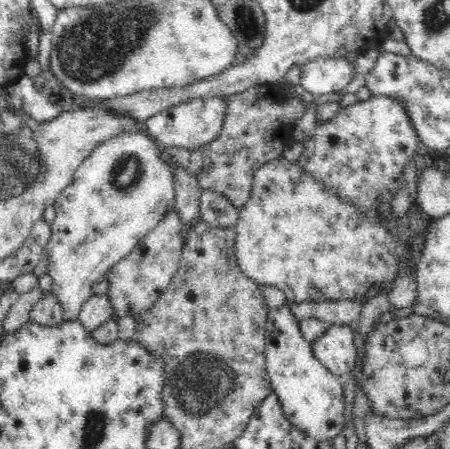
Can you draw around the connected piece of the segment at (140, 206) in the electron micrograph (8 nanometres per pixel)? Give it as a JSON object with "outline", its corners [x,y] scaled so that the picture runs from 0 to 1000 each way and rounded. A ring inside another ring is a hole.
{"outline":[[[320,287],[267,296],[222,321],[171,376],[164,401],[120,448],[122,486],[113,494],[111,539],[102,548],[104,608],[118,619],[113,650],[129,661],[142,710],[176,708],[187,673],[207,657],[204,637],[231,628],[242,601],[267,579],[293,566],[313,535],[389,463],[389,390],[384,374],[360,354]]]}

